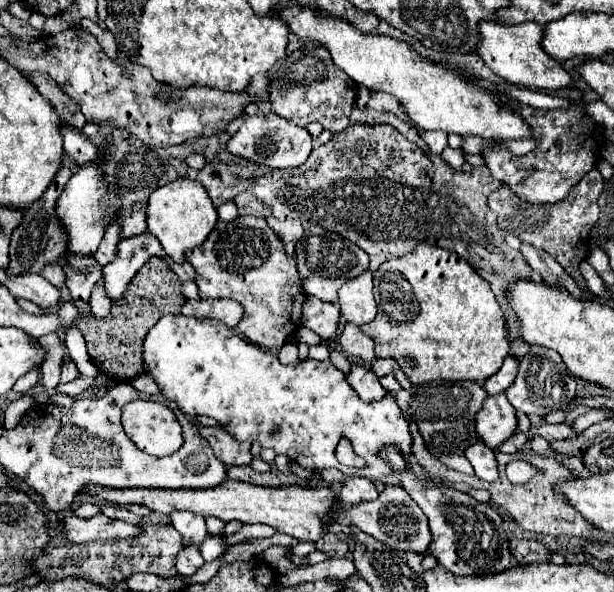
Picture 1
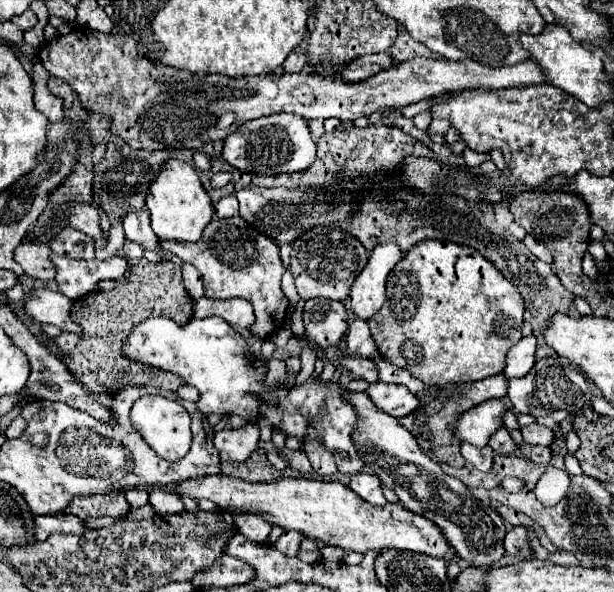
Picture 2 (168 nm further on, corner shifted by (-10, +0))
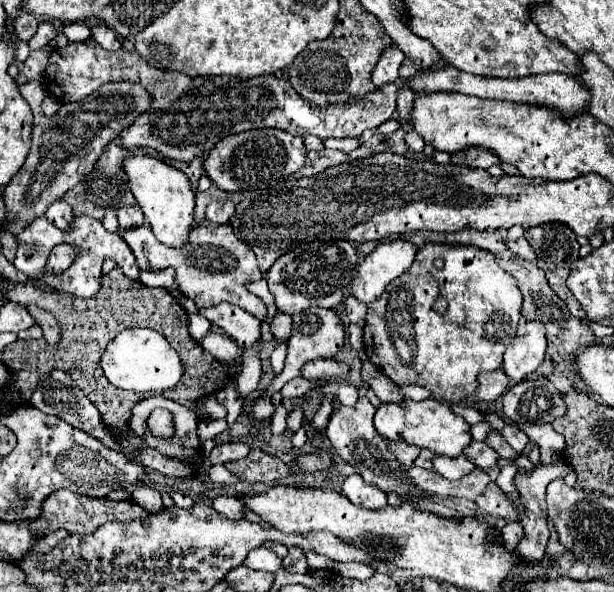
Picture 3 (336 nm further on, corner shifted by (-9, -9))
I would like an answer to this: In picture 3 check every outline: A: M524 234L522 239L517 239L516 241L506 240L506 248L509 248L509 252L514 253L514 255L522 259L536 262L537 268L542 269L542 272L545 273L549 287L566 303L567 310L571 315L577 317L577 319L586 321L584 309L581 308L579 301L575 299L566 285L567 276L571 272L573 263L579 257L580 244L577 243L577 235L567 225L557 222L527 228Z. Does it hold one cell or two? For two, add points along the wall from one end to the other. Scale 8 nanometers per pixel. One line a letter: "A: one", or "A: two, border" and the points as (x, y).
A: two, border (524, 235), (524, 238), (535, 253), (536, 261)

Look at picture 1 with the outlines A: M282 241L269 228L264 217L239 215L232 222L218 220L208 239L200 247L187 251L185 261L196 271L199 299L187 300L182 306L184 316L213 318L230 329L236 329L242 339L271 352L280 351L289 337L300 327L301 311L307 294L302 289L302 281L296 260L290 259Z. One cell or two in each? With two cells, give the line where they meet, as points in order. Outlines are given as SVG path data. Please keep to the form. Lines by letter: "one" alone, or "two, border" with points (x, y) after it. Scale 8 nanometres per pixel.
A: two, border (199, 299), (219, 297), (234, 299), (242, 309), (241, 318), (236, 328)

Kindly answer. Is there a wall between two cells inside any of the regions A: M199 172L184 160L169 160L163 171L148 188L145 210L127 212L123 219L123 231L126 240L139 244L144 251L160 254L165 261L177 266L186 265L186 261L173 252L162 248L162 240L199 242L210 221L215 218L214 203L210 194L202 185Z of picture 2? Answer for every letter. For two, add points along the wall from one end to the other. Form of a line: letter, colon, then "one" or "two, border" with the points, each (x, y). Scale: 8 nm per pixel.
A: two, border (146, 208), (150, 218), (151, 229), (160, 241)

